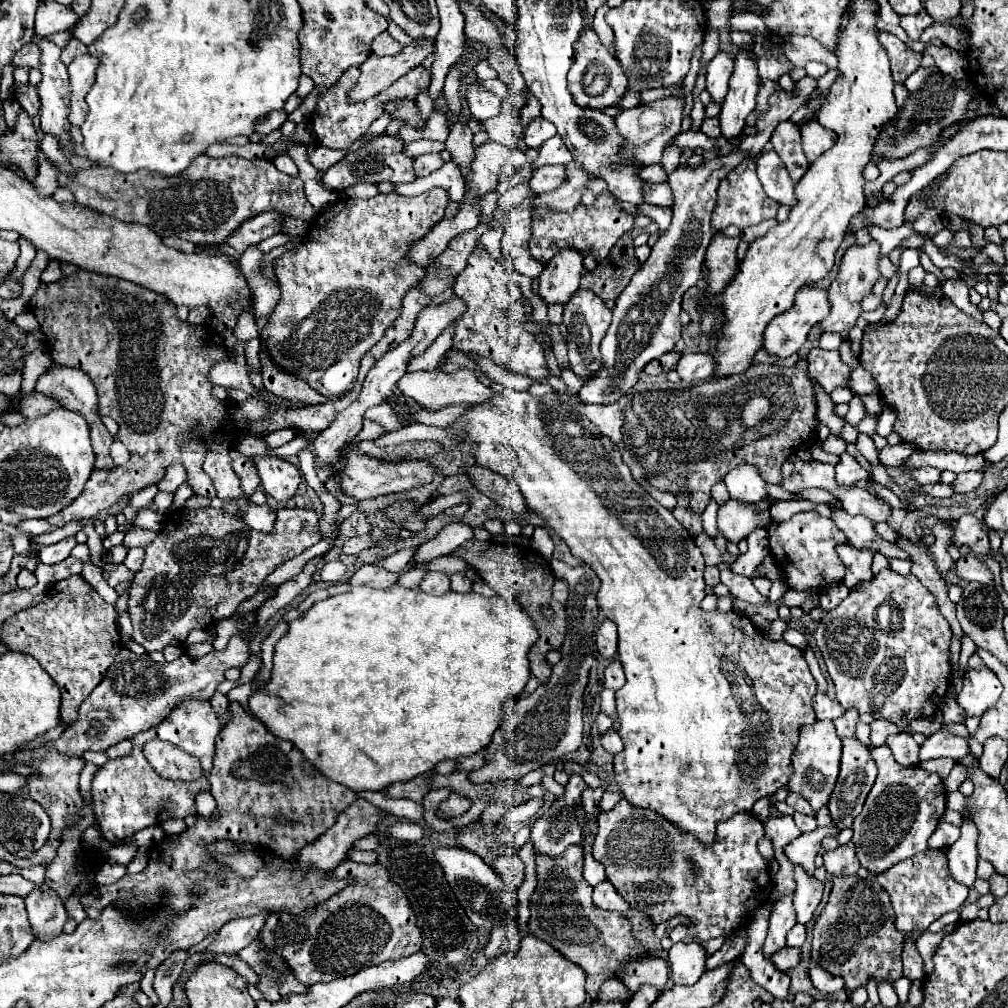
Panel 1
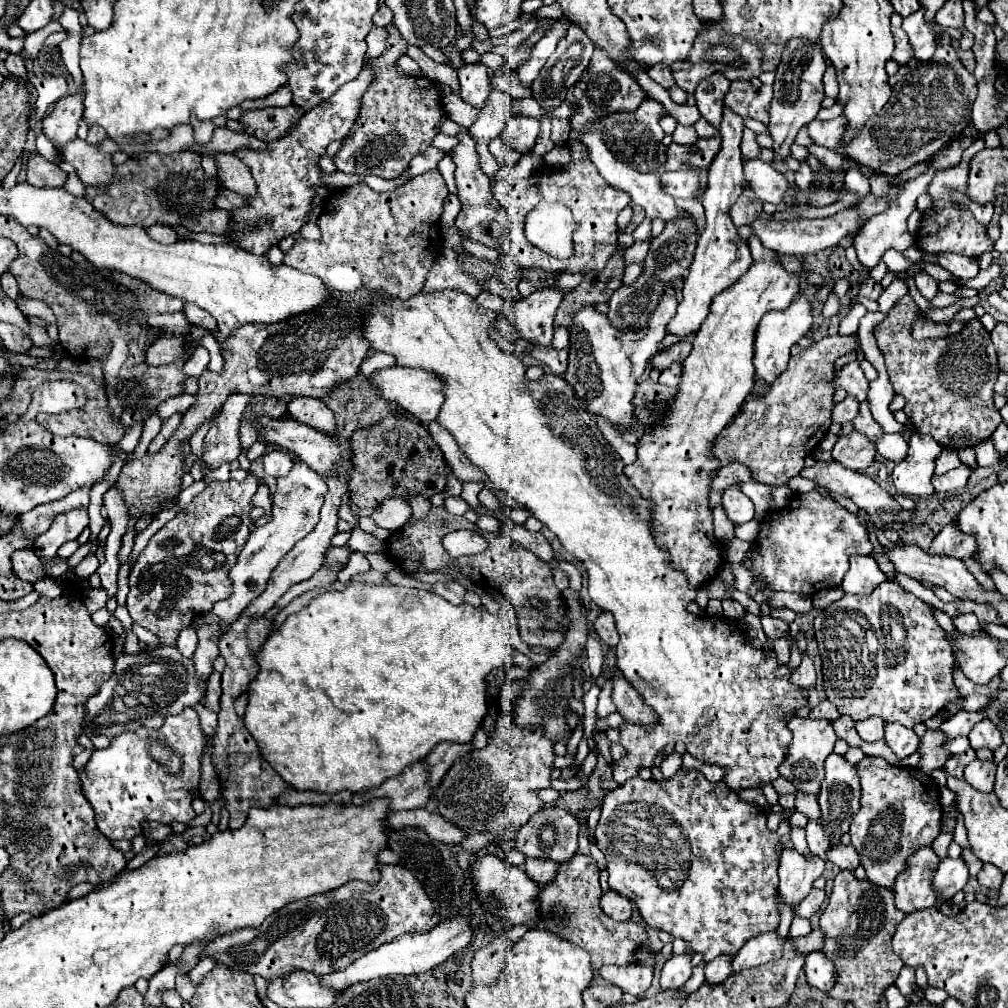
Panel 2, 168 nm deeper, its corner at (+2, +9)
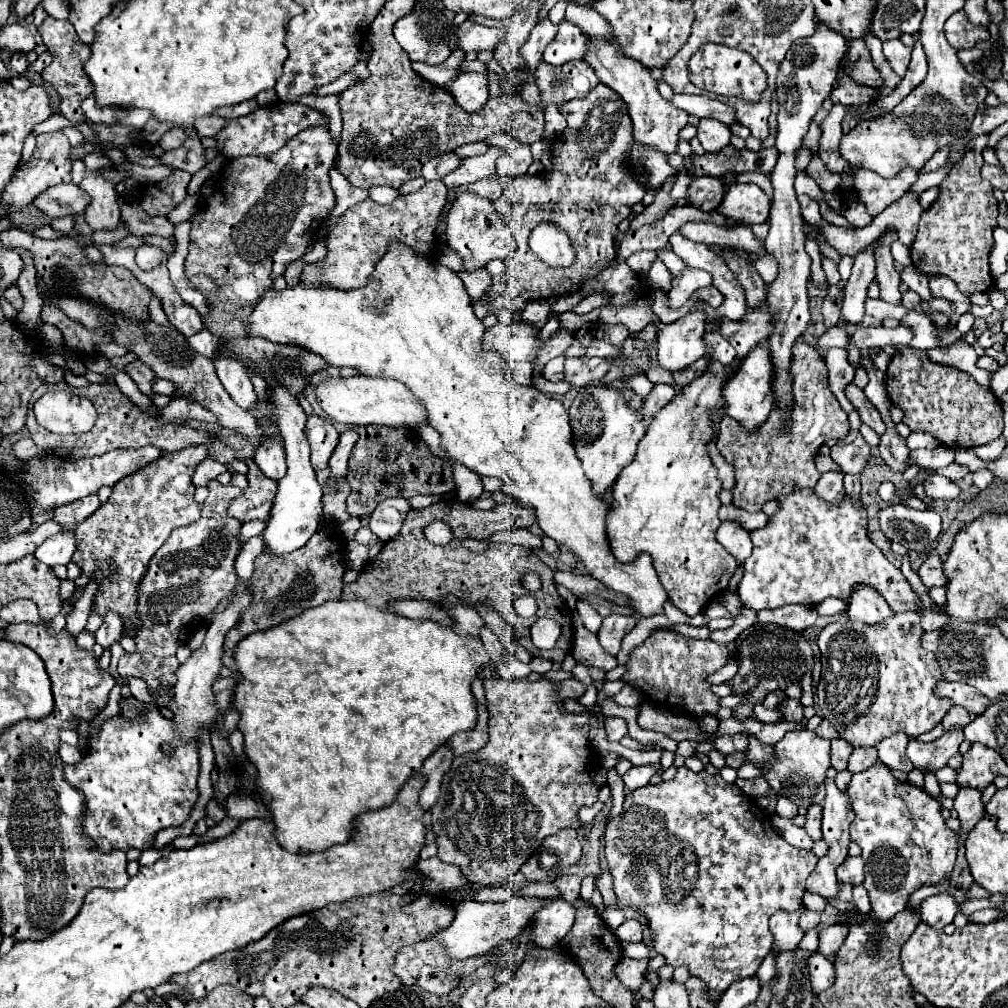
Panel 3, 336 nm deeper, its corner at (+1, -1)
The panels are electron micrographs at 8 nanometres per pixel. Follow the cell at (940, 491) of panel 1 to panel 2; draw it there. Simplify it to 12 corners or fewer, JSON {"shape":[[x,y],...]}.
{"shape":[[914,433],[906,457],[892,471],[896,489],[932,495],[930,477],[942,448]]}

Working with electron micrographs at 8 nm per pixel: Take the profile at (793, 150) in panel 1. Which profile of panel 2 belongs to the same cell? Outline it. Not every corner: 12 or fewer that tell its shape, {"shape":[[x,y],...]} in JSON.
{"shape":[[806,161],[796,171],[798,189],[808,189],[812,185],[812,171]]}

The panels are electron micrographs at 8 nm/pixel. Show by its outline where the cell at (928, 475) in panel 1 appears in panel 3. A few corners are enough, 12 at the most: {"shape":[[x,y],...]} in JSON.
{"shape":[[957,463],[939,469],[937,473],[959,481],[963,479],[969,471]]}

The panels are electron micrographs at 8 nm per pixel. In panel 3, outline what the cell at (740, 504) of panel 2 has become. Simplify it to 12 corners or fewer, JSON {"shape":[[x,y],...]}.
{"shape":[[723,521],[717,541],[743,563],[751,555],[749,531]]}

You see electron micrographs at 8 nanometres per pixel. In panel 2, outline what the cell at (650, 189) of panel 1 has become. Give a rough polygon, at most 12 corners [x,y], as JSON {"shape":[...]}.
{"shape":[[706,169],[666,171],[662,189],[692,199],[706,189]]}

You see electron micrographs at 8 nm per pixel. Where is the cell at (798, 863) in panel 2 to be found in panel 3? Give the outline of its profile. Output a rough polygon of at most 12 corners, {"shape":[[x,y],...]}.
{"shape":[[801,909],[779,911],[769,919],[777,951],[799,945]]}

